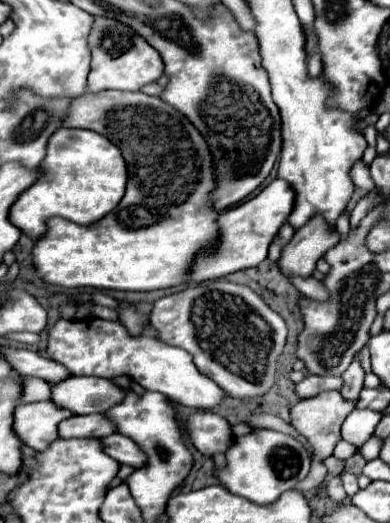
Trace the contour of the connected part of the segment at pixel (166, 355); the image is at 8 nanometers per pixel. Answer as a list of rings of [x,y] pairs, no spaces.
[[[101,318],[59,320],[49,330],[47,354],[55,362],[63,364],[75,376],[115,378],[115,374],[119,376],[125,374],[133,378],[137,384],[141,384],[145,390],[161,392],[171,402],[177,402],[193,410],[213,410],[225,398],[221,386],[217,386],[211,378],[205,378],[197,370],[189,352],[165,346],[157,342],[157,338],[153,336],[135,338],[127,332],[127,328],[121,322],[111,322]]]

